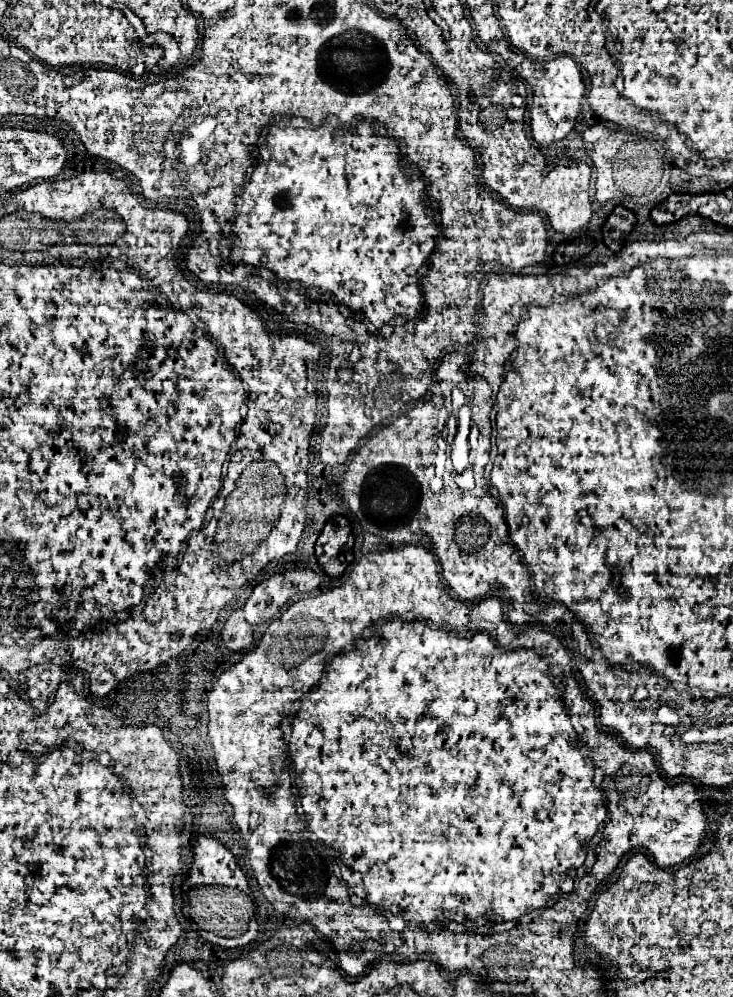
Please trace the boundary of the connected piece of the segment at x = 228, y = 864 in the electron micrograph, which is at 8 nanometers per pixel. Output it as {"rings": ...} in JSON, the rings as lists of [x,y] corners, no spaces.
{"rings":[[[199,838],[193,850],[195,858],[193,858],[193,868],[191,868],[191,876],[193,880],[197,880],[197,886],[205,886],[205,888],[213,888],[213,884],[217,884],[217,888],[241,888],[241,892],[251,892],[245,874],[241,872],[235,856],[217,840],[213,838]]]}

